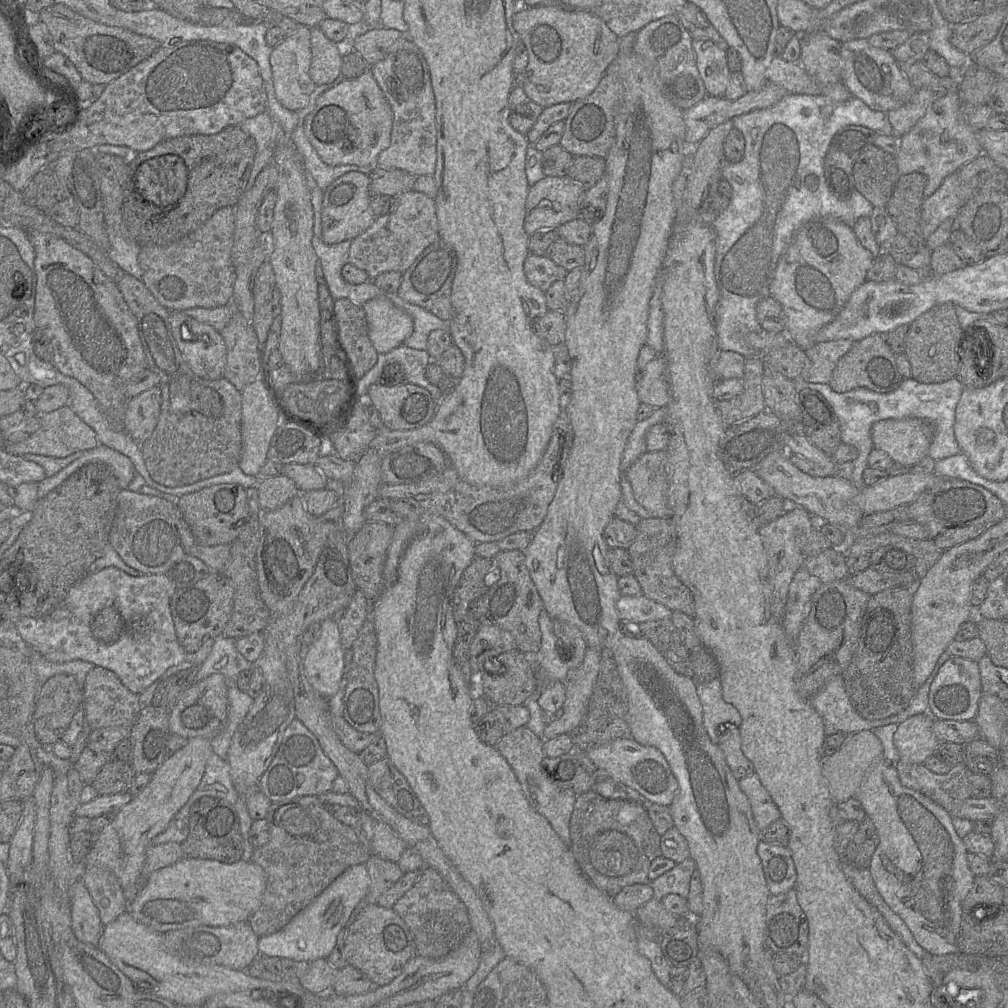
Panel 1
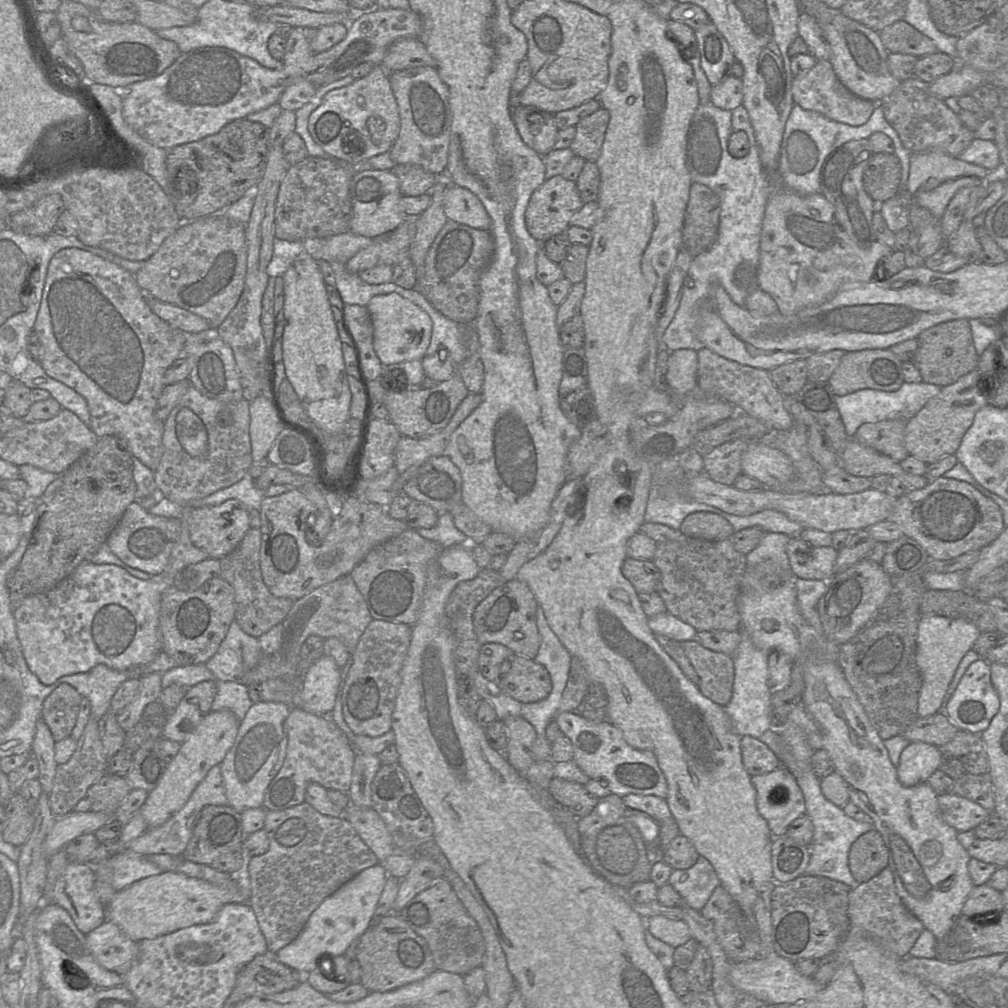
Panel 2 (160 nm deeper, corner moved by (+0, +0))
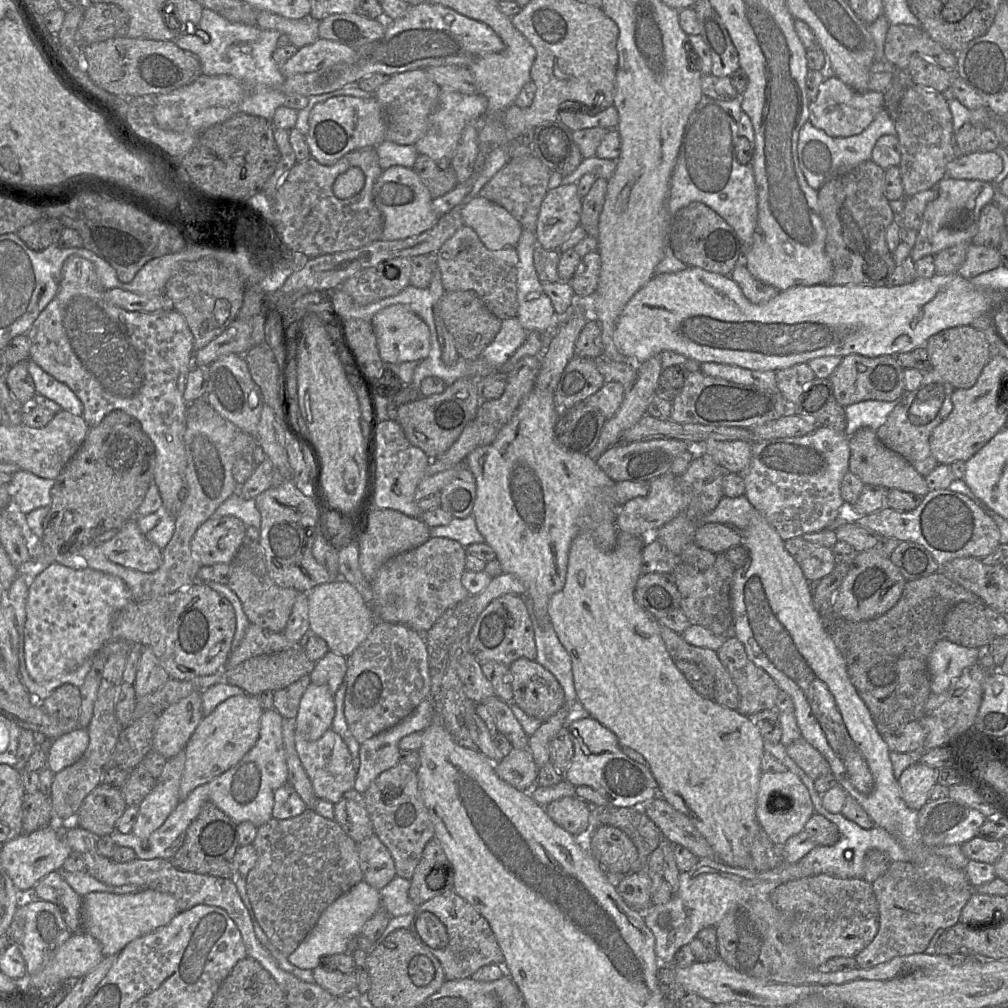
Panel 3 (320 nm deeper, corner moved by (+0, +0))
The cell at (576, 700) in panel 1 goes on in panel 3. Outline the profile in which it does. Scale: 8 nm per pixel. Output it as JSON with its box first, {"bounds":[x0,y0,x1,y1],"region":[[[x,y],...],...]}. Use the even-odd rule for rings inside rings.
{"bounds":[495,748,539,792],"region":[[[529,748],[512,750],[495,765],[497,775],[516,789],[529,792],[537,785],[539,768]]]}

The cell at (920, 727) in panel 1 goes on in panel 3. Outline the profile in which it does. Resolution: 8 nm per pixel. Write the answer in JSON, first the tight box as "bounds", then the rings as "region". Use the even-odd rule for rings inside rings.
{"bounds":[898,760,937,811],"region":[[[917,760],[902,772],[898,783],[907,806],[919,811],[929,801],[929,793],[937,783],[937,769]]]}

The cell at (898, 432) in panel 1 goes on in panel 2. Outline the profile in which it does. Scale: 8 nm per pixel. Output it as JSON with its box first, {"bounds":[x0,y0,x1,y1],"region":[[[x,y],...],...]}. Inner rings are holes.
{"bounds":[904,369,989,464],"region":[[[977,369],[963,375],[956,382],[942,387],[935,397],[907,421],[904,445],[909,455],[931,464],[944,456],[955,454],[977,411],[989,404],[980,380],[981,375]]]}

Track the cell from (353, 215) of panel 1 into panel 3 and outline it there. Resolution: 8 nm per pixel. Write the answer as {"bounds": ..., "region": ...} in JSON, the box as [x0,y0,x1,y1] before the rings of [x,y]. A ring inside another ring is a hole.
{"bounds":[373,166,439,240],"region":[[[391,166],[382,171],[373,187],[373,199],[384,218],[383,240],[400,240],[417,236],[434,227],[439,215],[433,210],[429,190],[419,175],[403,166]]]}

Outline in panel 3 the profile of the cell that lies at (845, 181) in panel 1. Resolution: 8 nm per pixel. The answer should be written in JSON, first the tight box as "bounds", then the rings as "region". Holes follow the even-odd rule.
{"bounds":[818,159,897,286],"region":[[[870,159],[844,174],[834,175],[818,190],[818,202],[820,216],[827,230],[826,252],[833,266],[832,278],[827,284],[888,286],[889,278],[897,263],[886,243],[886,231],[895,220],[895,214],[884,194],[884,169]]]}

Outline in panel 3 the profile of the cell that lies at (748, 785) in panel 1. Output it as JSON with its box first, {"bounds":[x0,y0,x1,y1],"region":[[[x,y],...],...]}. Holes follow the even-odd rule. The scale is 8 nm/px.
{"bounds":[756,769,813,847],"region":[[[789,769],[785,772],[763,772],[760,777],[756,798],[756,815],[762,829],[777,847],[782,847],[793,835],[804,831],[806,822],[813,815],[813,803],[807,787],[801,779]]]}

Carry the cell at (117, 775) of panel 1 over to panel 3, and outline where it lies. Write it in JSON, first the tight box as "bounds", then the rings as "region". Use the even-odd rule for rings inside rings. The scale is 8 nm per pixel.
{"bounds":[77,784,127,836],"region":[[[100,784],[90,792],[77,811],[79,827],[97,836],[110,835],[127,808],[121,789]]]}

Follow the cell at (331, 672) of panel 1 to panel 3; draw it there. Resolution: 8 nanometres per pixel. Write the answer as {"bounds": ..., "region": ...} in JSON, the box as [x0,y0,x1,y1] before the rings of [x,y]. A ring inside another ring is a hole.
{"bounds":[295,682,334,741],"region":[[[311,682],[299,703],[295,731],[308,741],[316,741],[331,728],[334,715],[334,695],[327,686]]]}

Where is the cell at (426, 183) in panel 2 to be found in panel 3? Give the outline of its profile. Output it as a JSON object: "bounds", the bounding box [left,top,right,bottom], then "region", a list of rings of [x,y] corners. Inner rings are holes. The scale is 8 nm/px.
{"bounds":[412,154,458,198],"region":[[[419,154],[412,169],[433,198],[448,193],[458,184],[456,173],[450,164],[438,164],[427,155]]]}

